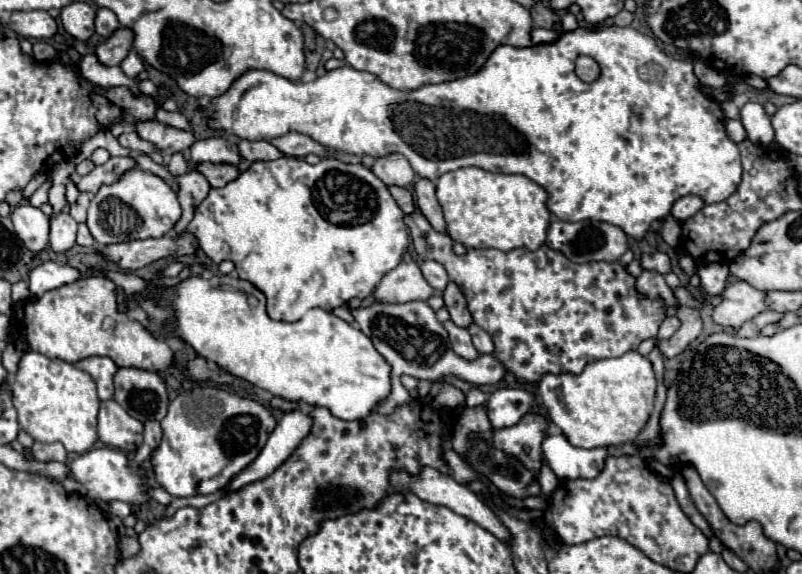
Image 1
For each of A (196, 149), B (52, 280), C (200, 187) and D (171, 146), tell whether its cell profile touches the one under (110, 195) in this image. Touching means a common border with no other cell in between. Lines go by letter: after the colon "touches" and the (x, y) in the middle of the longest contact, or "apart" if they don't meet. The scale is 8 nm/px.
A: apart
B: apart
C: touches (181, 211)
D: apart

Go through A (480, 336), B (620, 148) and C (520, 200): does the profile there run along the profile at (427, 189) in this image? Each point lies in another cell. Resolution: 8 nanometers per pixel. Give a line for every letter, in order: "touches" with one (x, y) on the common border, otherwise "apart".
A: apart
B: touches (426, 178)
C: touches (440, 207)

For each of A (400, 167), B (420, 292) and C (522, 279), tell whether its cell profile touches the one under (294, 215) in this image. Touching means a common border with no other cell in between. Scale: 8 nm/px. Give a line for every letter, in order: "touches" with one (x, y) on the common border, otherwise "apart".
A: touches (379, 178)
B: touches (384, 275)
C: touches (408, 230)

